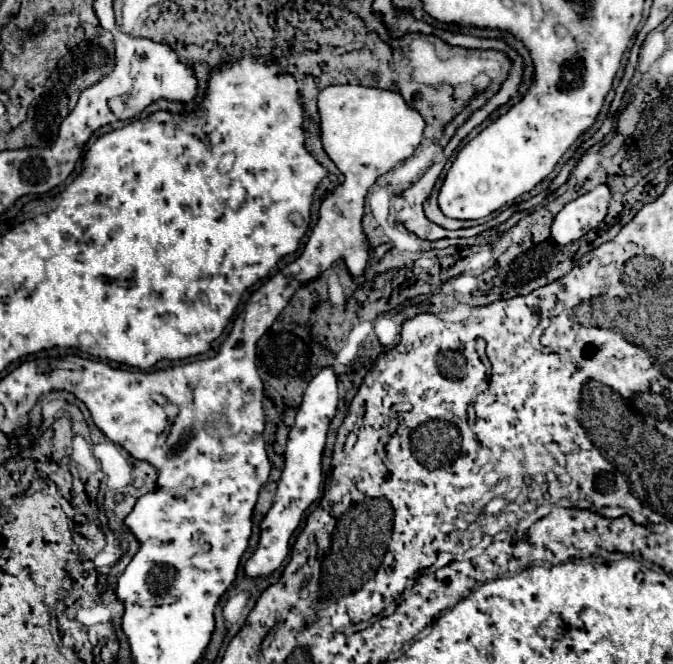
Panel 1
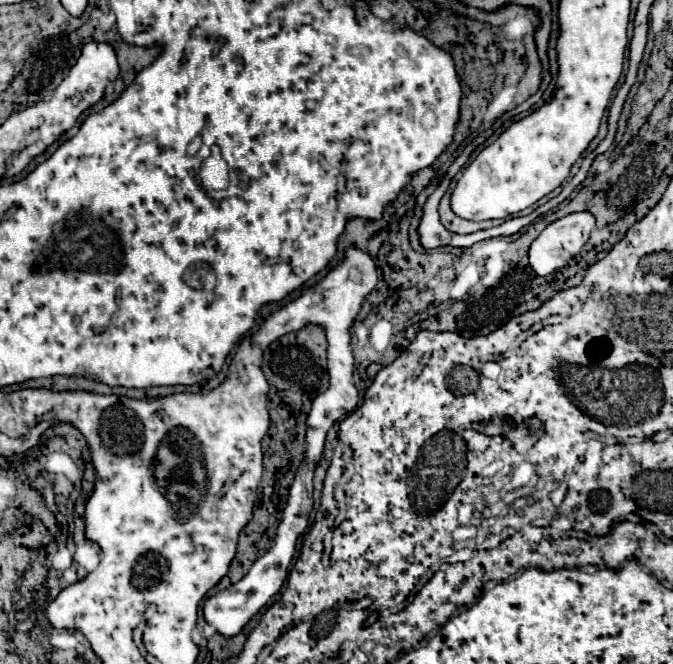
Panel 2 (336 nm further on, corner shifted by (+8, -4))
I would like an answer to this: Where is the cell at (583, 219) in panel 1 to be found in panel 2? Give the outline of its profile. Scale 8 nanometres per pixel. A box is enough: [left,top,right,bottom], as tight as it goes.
[530,211,594,275]

